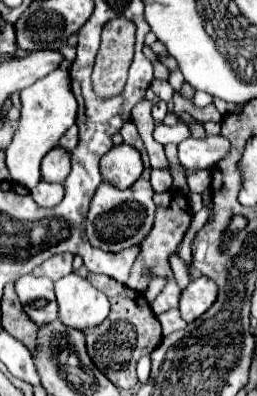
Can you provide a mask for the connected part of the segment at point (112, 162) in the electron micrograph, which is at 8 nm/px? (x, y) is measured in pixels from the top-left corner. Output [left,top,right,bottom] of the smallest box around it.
[100,145,142,189]

